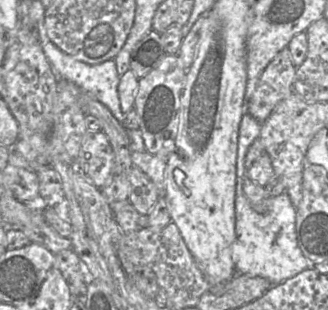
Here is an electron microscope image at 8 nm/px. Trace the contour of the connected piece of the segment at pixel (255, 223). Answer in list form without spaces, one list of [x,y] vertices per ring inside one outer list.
[[[249,113],[243,115],[238,135],[236,197],[235,197],[235,240],[232,245],[232,259],[237,273],[247,276],[259,276],[269,280],[272,285],[290,279],[309,269],[311,262],[299,247],[296,234],[297,208],[292,204],[287,193],[277,197],[268,197],[265,214],[257,213],[243,192],[246,177],[245,157],[250,145],[259,138],[262,123]]]

